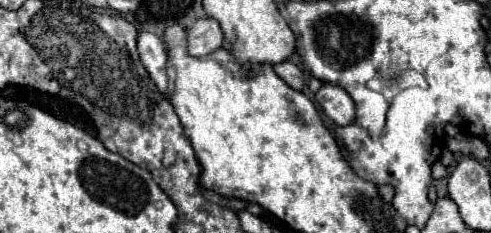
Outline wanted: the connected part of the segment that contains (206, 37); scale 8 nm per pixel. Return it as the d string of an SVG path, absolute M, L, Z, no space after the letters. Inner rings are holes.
M214 18L196 20L196 24L188 30L186 50L190 56L206 56L222 46L222 30Z

